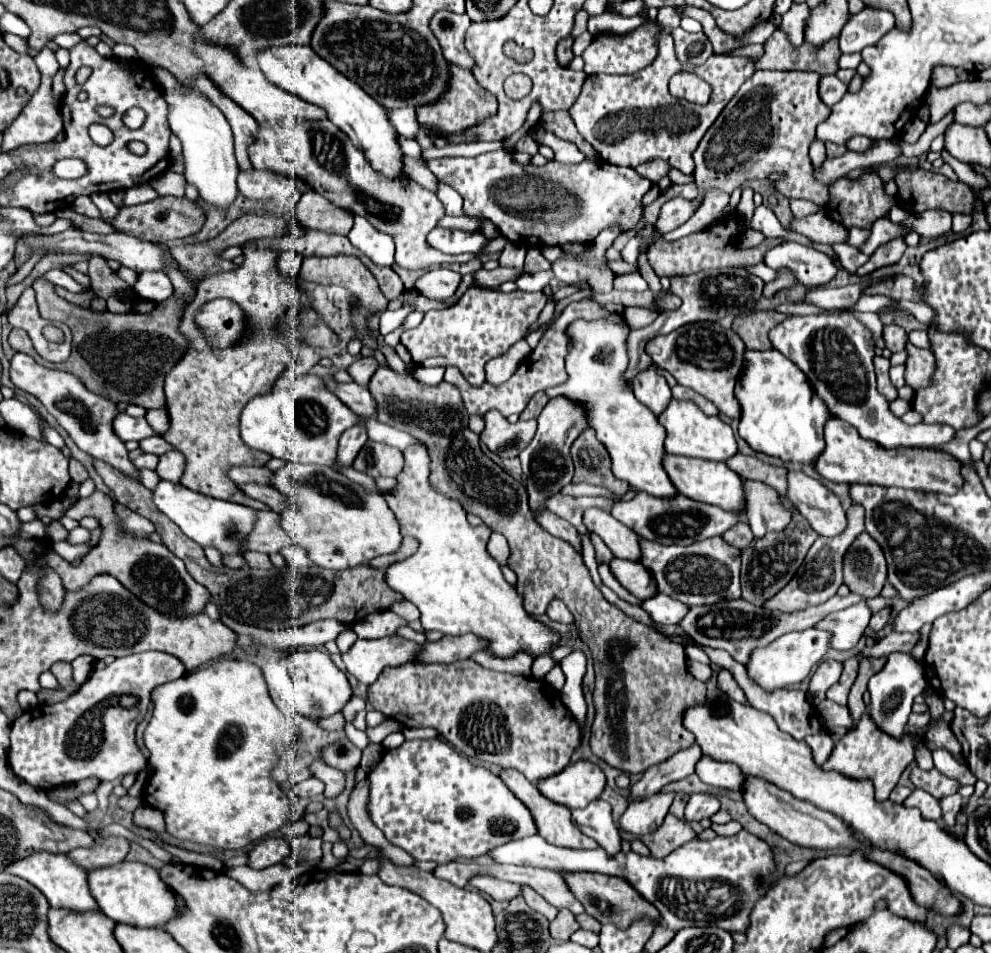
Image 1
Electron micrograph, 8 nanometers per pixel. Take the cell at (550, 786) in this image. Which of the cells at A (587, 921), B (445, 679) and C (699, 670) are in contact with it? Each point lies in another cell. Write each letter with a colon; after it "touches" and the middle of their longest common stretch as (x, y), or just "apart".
A: apart
B: touches (554, 775)
C: apart

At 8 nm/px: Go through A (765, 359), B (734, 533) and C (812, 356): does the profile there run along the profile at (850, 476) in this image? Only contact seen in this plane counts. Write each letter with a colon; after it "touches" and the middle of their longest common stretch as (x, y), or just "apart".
A: touches (824, 441)
B: apart
C: touches (873, 440)

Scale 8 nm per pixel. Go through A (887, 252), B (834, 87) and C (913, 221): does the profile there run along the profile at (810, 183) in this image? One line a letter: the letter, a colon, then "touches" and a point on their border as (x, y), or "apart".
A: apart
B: touches (819, 94)
C: apart

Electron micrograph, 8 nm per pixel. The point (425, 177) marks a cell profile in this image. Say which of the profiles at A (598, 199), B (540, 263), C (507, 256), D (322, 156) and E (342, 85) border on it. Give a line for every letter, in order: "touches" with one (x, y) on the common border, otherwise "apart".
A: touches (431, 171)
B: apart
C: apart
D: touches (419, 183)
E: touches (402, 163)

